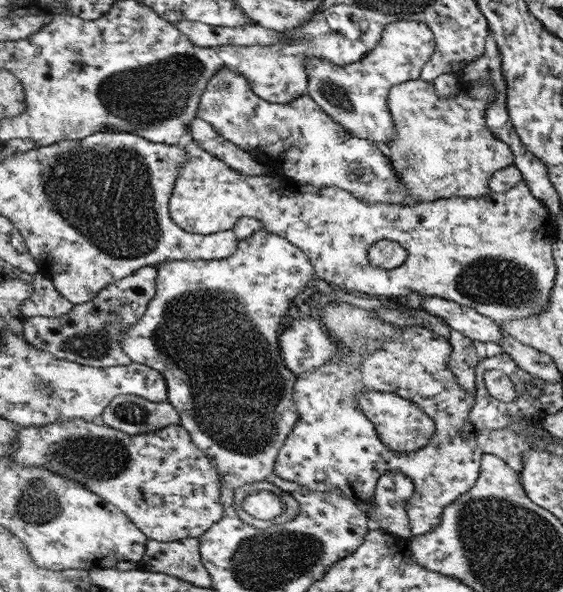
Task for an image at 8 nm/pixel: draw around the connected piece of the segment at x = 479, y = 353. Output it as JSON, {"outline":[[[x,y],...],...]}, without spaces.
{"outline":[[[453,331],[449,343],[453,347],[449,367],[452,369],[454,377],[457,378],[458,386],[468,390],[475,397],[477,391],[476,366],[487,358],[485,342],[472,340],[459,332]]]}

